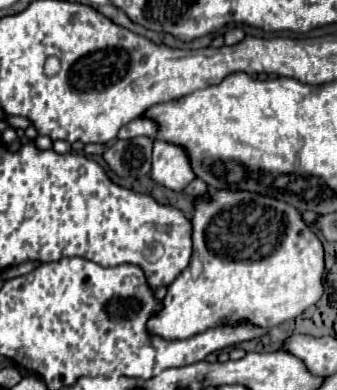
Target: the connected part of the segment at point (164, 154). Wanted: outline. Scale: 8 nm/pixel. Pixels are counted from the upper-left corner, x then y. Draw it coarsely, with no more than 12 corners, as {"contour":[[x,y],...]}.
{"contour":[[153,144],[151,180],[181,192],[195,178],[181,146]]}

